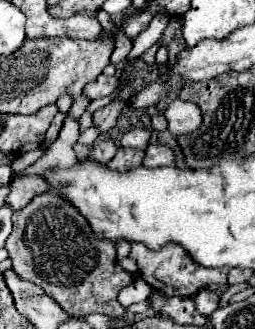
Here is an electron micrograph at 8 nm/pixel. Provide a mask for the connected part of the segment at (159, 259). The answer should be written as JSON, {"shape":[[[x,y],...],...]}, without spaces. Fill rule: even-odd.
{"shape":[[[131,245],[131,253],[129,257],[137,263],[141,277],[159,293],[165,295],[183,295],[183,297],[193,297],[195,293],[199,293],[201,289],[209,287],[209,285],[225,285],[227,283],[227,273],[229,267],[215,267],[215,269],[203,269],[201,265],[197,265],[187,253],[185,249],[181,249],[179,245],[167,245],[161,251],[151,251],[145,249],[145,245]]]}

